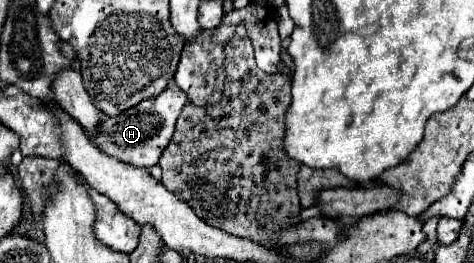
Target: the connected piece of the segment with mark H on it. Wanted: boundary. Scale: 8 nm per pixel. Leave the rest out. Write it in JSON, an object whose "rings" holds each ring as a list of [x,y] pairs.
{"rings":[[[171,85],[161,95],[145,99],[139,105],[123,111],[121,115],[109,117],[109,115],[101,113],[101,123],[97,125],[97,131],[95,131],[97,135],[89,135],[89,141],[95,147],[99,147],[103,153],[107,153],[127,165],[149,169],[149,167],[157,165],[163,149],[171,141],[175,121],[185,103],[187,103],[187,95],[181,89]]]}

